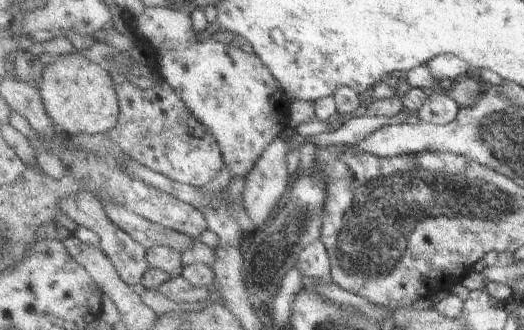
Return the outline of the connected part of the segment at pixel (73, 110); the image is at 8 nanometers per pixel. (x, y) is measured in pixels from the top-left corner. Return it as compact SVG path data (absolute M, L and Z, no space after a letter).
M83 52L50 59L44 73L42 96L55 125L69 135L110 132L121 117L120 97L112 73Z

